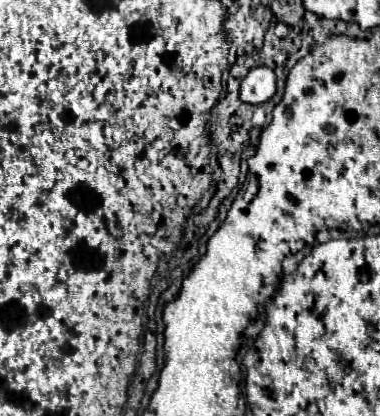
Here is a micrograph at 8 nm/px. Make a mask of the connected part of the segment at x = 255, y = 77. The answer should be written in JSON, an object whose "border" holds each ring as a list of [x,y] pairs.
{"border":[[[253,67],[241,81],[241,101],[259,105],[275,95],[275,73],[269,67]]]}

